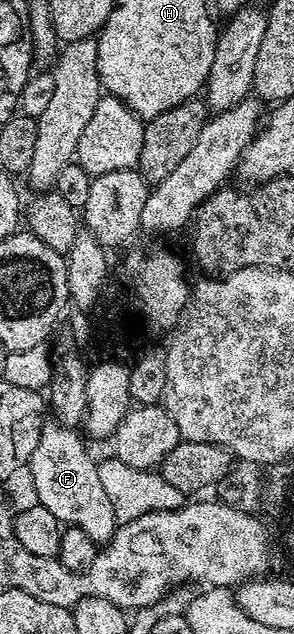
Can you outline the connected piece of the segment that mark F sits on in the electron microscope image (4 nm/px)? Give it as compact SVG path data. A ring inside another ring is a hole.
M55 421L45 422L42 433L38 437L38 445L28 463L27 470L32 471L32 487L36 490L35 502L41 503L62 525L77 527L86 533L98 545L108 544L118 526L114 517L114 509L110 505L110 497L106 497L106 489L102 489L102 477L97 460L92 460L90 452L84 448L82 440L76 436L77 432L71 427L63 427Z

